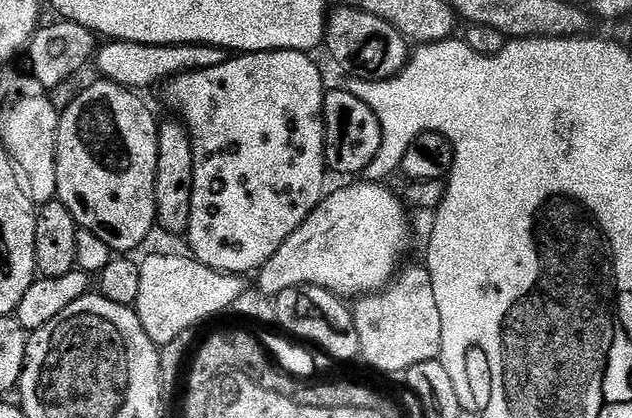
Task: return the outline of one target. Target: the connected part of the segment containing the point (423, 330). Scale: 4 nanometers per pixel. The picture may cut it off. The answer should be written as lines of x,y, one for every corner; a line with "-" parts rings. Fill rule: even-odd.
424,264
402,268
380,293
360,298
351,310
361,344
360,360
365,360
371,368
405,375
416,364
440,358
443,323
435,303
433,276

